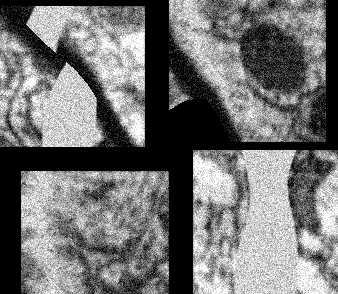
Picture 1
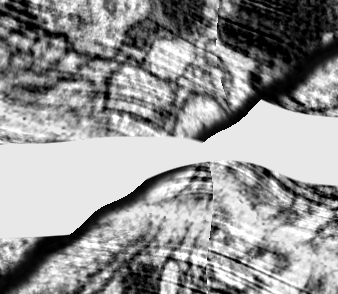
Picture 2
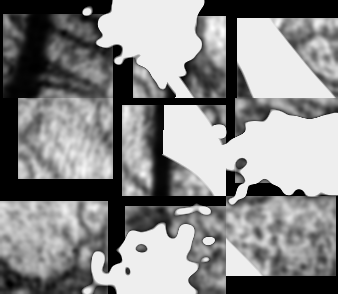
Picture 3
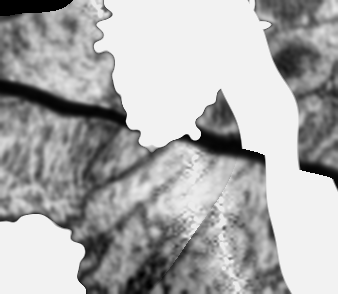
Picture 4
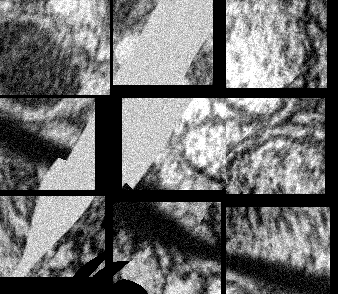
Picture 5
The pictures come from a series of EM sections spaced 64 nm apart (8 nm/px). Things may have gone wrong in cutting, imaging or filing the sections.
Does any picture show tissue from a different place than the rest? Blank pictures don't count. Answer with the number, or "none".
none

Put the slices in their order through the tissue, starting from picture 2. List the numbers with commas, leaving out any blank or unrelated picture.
2, 1, 5, 4, 3

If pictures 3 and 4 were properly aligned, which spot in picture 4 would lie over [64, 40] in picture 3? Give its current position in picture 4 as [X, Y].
[90, 242]

